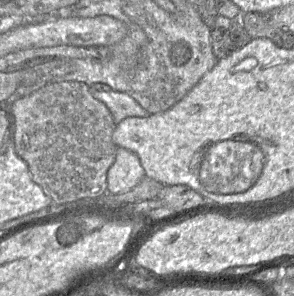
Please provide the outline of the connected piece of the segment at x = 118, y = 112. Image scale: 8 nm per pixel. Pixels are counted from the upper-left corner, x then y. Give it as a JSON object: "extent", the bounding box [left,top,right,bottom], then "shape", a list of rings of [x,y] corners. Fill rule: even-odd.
{"extent":[90,88,149,124],"shape":[[[90,88],[91,95],[103,102],[114,117],[115,124],[127,117],[146,117],[149,113],[128,92],[99,91]]]}

